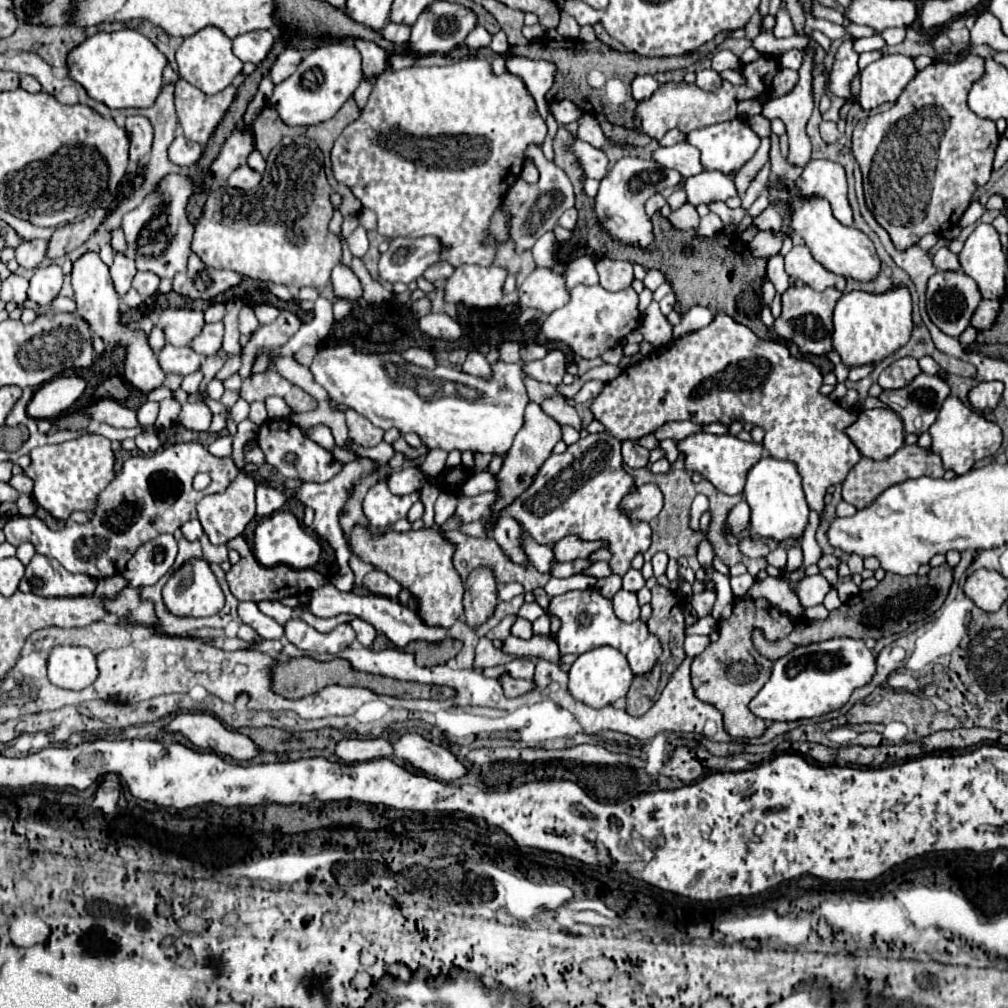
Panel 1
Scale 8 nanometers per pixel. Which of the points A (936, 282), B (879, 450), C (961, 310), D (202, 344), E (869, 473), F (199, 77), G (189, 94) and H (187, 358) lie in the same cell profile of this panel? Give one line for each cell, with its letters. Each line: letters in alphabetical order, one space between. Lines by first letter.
A C
B
D
E
F
G
H

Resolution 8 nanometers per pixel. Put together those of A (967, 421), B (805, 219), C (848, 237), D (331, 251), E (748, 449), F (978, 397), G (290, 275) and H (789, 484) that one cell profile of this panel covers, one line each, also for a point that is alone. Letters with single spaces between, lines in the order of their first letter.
A
B C
D G
E
F
H

